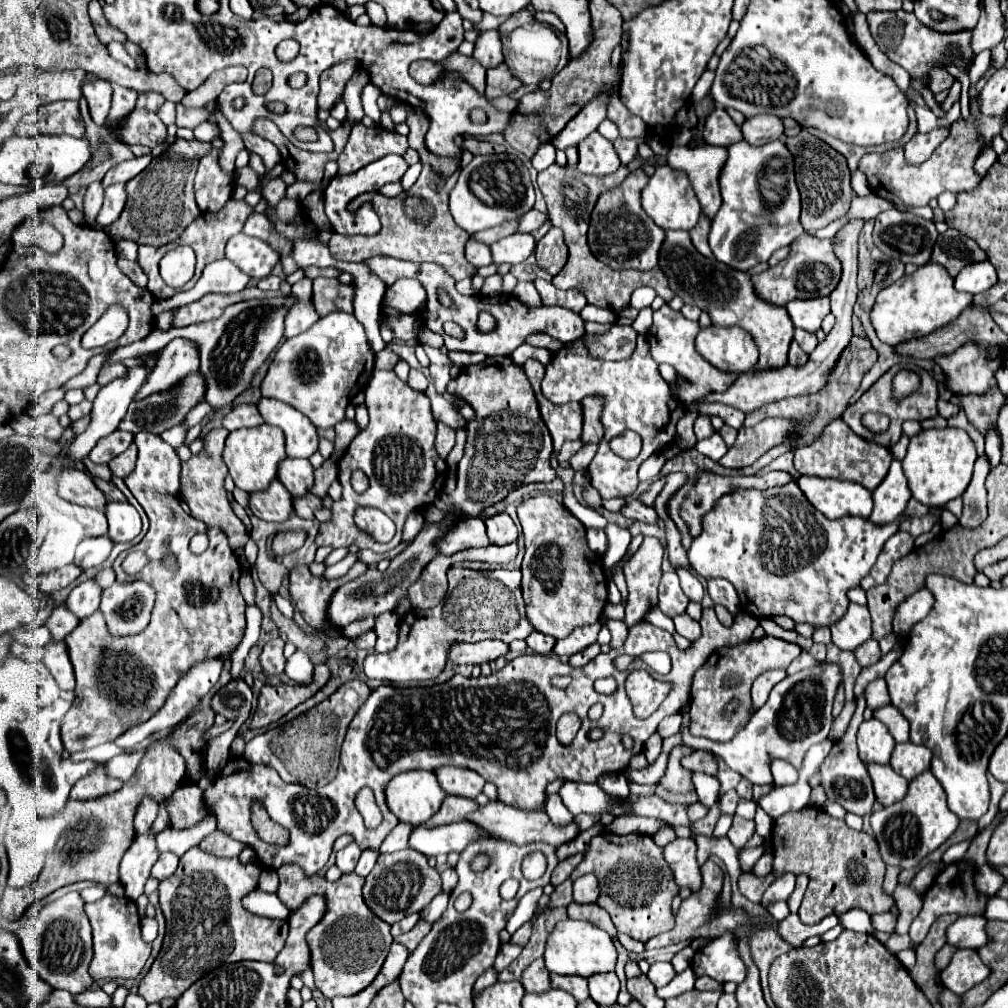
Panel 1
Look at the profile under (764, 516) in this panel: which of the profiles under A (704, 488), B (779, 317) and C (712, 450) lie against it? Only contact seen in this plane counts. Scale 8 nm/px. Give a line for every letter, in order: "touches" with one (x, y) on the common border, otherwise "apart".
A: touches (734, 492)
B: apart
C: apart

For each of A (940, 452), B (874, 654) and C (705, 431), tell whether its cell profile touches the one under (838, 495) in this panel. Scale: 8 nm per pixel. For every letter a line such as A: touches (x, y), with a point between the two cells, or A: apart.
A: apart
B: apart
C: apart

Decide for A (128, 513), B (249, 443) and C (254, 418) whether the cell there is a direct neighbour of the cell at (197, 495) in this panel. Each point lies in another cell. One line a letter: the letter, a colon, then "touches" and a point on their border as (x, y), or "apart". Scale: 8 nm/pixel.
A: apart
B: touches (222, 452)
C: touches (223, 427)

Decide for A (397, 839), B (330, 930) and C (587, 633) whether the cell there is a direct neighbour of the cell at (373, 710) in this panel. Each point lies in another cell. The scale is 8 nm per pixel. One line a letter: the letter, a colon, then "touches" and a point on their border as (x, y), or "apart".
A: touches (387, 835)
B: touches (299, 866)
C: touches (557, 656)

